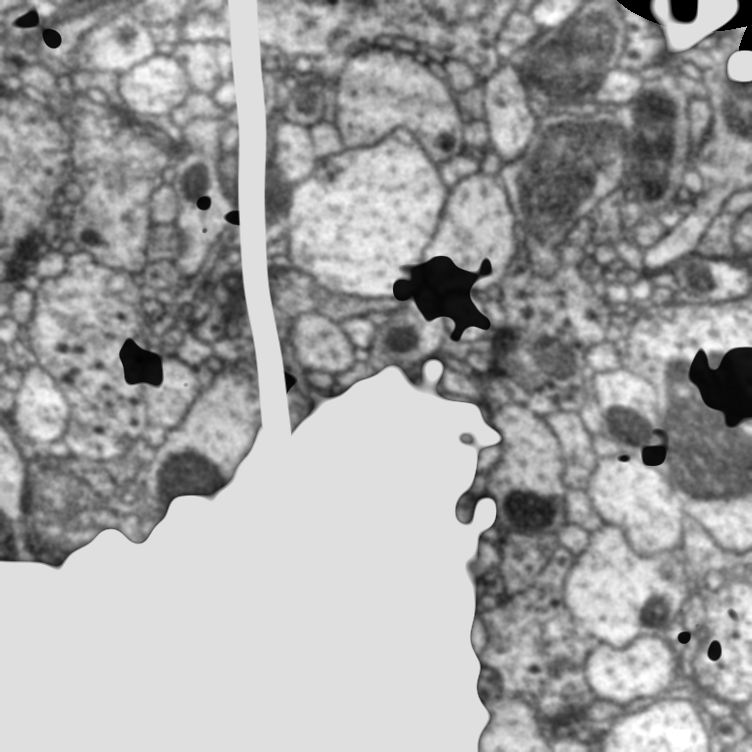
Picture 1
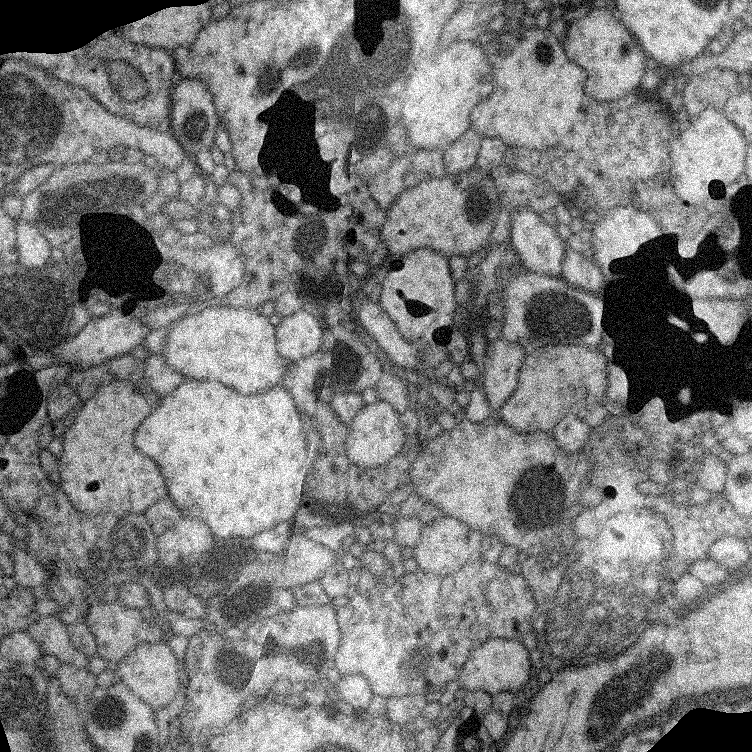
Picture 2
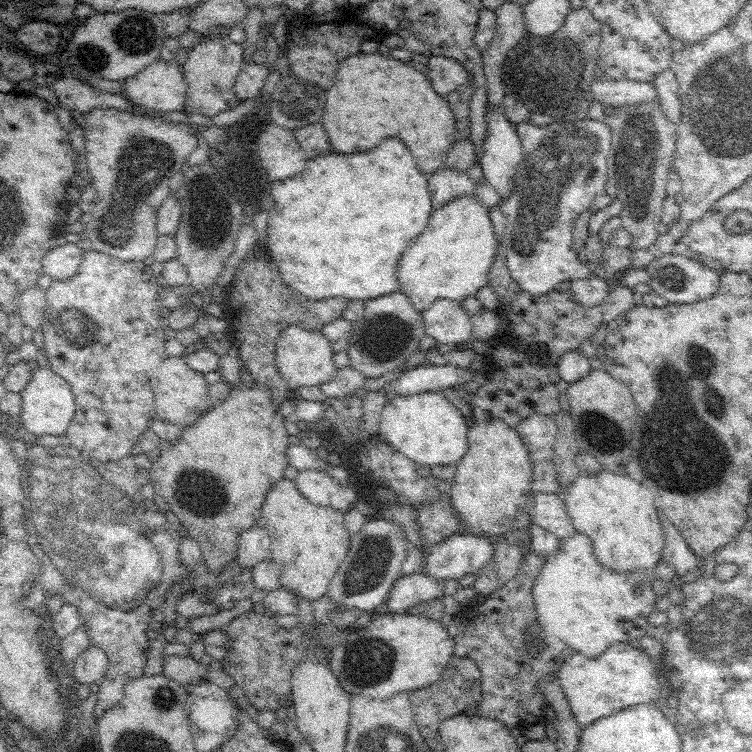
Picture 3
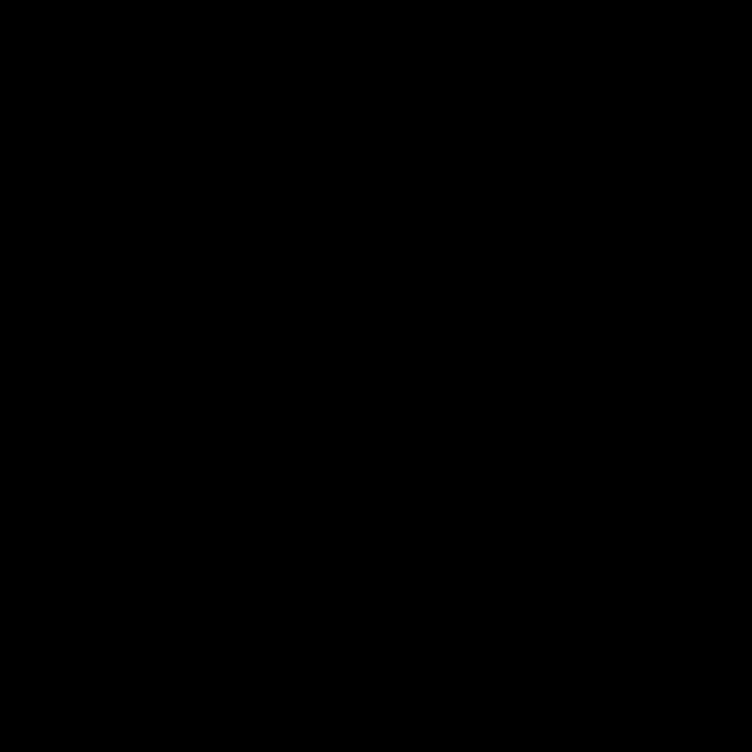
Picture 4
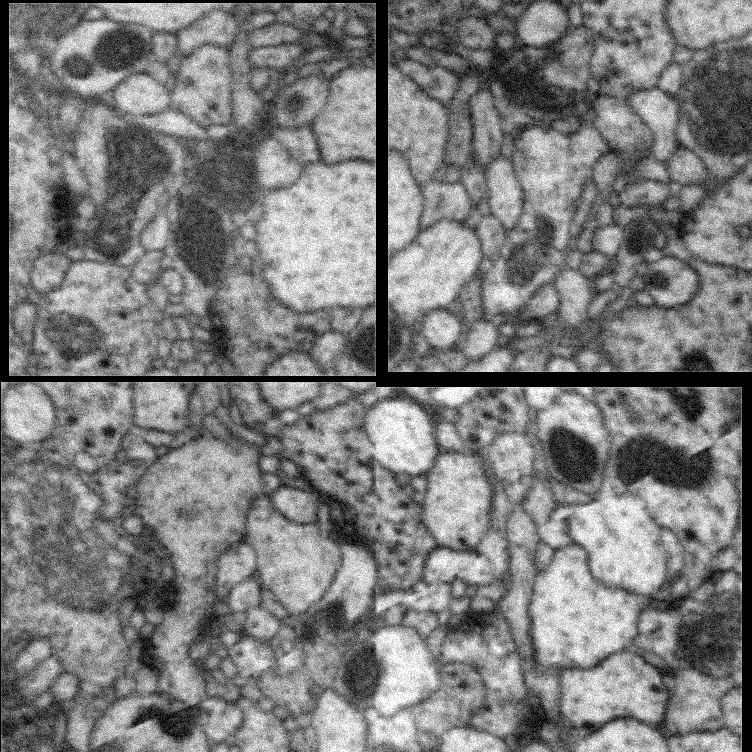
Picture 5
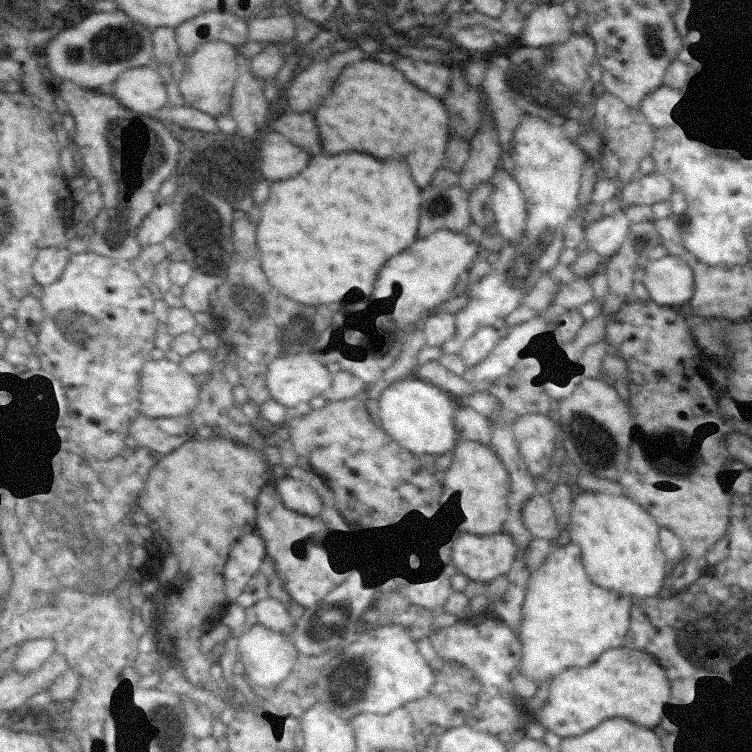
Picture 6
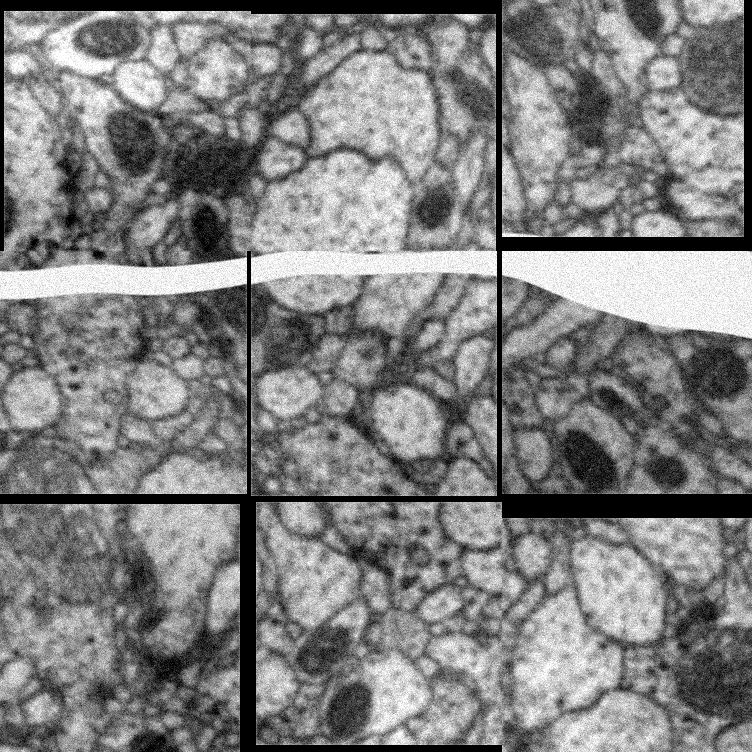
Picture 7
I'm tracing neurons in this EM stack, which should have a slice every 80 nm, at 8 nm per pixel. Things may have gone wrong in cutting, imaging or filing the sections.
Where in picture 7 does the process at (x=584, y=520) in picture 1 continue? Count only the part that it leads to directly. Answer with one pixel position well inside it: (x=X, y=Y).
(x=532, y=554)

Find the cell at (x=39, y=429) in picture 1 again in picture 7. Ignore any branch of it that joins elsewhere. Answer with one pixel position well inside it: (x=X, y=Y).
(x=32, y=399)

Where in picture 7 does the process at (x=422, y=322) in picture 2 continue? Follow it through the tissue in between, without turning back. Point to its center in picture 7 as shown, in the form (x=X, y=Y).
(x=414, y=423)

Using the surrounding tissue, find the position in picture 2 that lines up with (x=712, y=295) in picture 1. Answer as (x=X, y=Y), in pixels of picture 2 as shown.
(x=207, y=100)

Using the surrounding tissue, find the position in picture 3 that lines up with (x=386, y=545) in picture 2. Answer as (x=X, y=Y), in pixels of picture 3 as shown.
(x=198, y=332)

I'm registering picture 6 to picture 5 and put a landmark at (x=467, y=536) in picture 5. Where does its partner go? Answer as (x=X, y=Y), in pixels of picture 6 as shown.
(x=490, y=519)

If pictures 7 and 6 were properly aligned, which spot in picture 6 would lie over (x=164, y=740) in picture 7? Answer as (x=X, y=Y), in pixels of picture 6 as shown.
(x=175, y=717)

